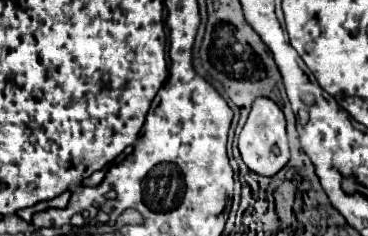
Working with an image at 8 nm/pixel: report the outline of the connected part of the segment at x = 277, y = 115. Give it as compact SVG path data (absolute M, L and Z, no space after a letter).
M256 99L250 111L250 117L238 137L238 149L242 155L242 161L250 171L256 175L272 177L276 175L288 161L290 161L290 151L288 151L288 137L286 137L286 121L278 105L274 105L270 99Z

